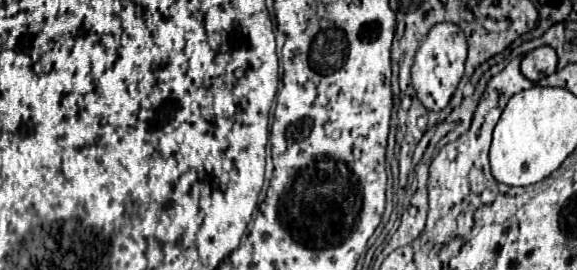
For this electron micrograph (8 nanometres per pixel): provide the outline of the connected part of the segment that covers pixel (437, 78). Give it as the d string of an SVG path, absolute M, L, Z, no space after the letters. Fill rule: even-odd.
M439 23L427 33L427 37L423 39L421 47L415 53L415 63L411 67L413 87L417 91L417 99L425 105L425 109L441 111L443 107L447 107L453 91L457 89L463 77L465 59L467 59L467 41L457 25Z

